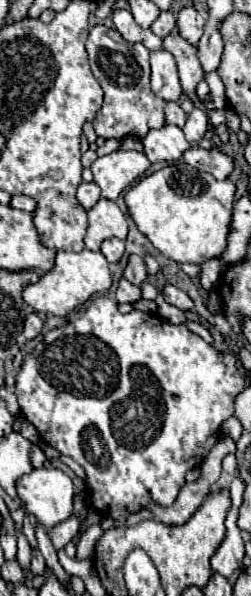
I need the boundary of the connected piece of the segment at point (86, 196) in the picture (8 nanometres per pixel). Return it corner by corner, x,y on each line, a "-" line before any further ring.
90,182
90,184
80,184
78,186
78,202
86,208
86,210
90,210
96,202
100,200
100,188
98,188
98,184
94,184
94,182

